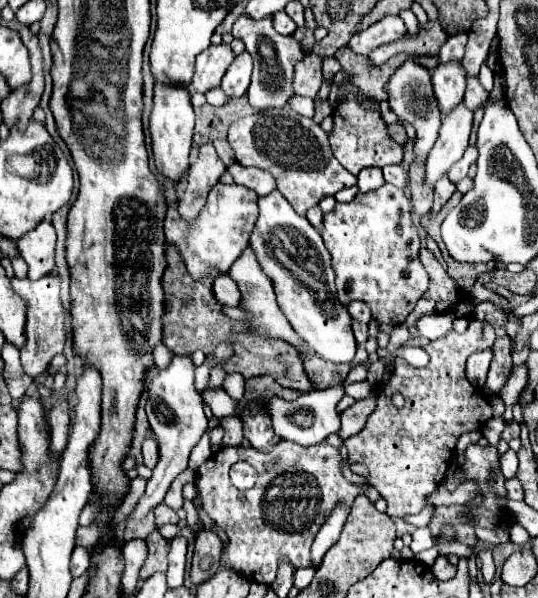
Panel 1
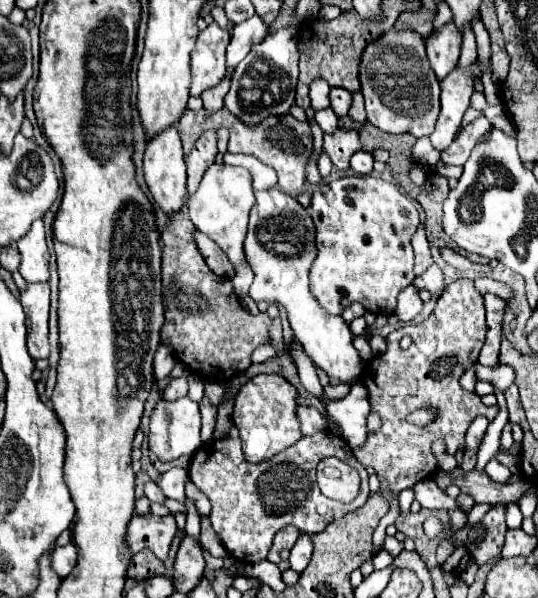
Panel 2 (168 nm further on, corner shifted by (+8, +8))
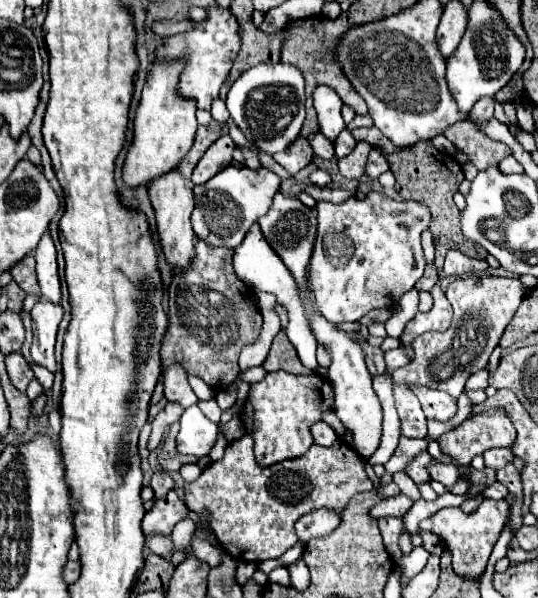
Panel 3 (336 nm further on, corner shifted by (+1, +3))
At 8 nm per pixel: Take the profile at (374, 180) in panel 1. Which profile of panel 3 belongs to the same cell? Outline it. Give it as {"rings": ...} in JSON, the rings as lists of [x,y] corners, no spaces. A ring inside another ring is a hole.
{"rings":[[[371,150],[369,152],[369,158],[367,158],[367,164],[365,164],[365,174],[369,178],[377,178],[379,174],[387,172],[389,166],[387,166],[387,160],[377,152],[377,150]]]}

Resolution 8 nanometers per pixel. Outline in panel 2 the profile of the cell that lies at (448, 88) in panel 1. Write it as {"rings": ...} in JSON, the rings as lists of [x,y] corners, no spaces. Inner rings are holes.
{"rings":[[[454,21],[446,23],[440,29],[434,29],[432,35],[426,39],[428,59],[438,79],[444,79],[444,75],[448,75],[448,71],[452,71],[452,67],[458,63],[460,43],[462,35]]]}

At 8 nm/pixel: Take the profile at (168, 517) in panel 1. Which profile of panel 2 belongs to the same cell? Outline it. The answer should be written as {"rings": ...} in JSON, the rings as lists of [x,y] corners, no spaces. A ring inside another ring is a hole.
{"rings":[[[148,481],[148,483],[146,483],[144,495],[146,495],[150,501],[154,501],[154,503],[164,503],[164,499],[166,499],[166,495],[162,493],[162,489],[160,489],[154,481]]]}

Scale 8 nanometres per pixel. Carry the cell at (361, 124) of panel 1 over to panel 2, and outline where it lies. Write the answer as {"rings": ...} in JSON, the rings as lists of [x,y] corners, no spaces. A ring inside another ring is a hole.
{"rings":[[[338,129],[334,135],[324,135],[324,149],[338,169],[348,169],[350,157],[362,147],[356,131]]]}

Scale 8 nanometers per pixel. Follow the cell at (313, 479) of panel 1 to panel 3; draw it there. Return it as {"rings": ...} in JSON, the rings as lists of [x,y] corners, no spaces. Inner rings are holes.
{"rings":[[[249,434],[227,444],[225,456],[213,464],[209,464],[203,474],[193,482],[185,484],[187,506],[193,508],[193,494],[197,494],[197,502],[211,512],[211,528],[227,554],[239,562],[263,562],[269,558],[279,558],[295,544],[293,524],[307,512],[319,508],[333,508],[333,512],[343,514],[343,508],[349,504],[351,496],[359,492],[367,492],[373,488],[373,482],[367,478],[365,460],[343,440],[335,440],[333,446],[313,444],[303,456],[293,460],[283,460],[269,468],[261,468],[253,458],[253,440]]]}

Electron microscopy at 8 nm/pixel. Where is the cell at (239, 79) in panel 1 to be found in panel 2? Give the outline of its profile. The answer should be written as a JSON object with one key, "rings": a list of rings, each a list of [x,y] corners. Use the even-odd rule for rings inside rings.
{"rings":[[[254,15],[252,19],[246,19],[244,23],[234,27],[232,41],[228,45],[228,55],[226,55],[226,65],[234,69],[252,49],[252,45],[262,43],[264,37],[268,35],[268,25],[262,21],[262,17]]]}

